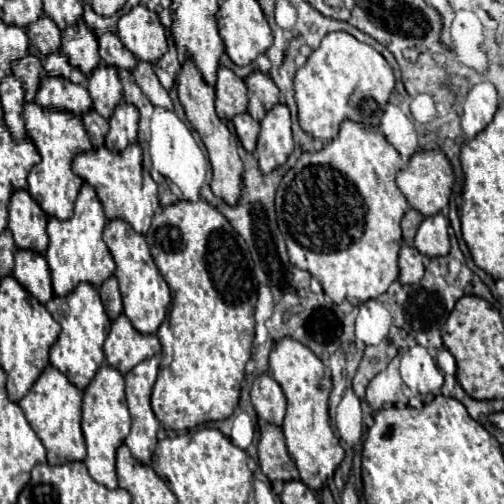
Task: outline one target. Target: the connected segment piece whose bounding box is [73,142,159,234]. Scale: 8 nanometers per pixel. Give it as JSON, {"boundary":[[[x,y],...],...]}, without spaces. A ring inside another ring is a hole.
{"boundary":[[[137,142],[129,144],[121,152],[111,152],[107,146],[101,146],[97,150],[91,148],[89,152],[79,152],[73,158],[73,170],[95,188],[107,218],[123,218],[137,232],[141,234],[147,232],[155,216],[155,210],[159,208],[159,198],[157,198],[157,184],[153,182],[149,170],[143,166],[141,146]]]}

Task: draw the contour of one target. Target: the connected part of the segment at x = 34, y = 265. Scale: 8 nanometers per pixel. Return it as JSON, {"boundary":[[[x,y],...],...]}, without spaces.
{"boundary":[[[19,248],[15,252],[15,268],[13,276],[23,284],[27,292],[31,292],[41,304],[51,300],[53,286],[51,286],[51,272],[49,264],[43,254],[35,250]]]}

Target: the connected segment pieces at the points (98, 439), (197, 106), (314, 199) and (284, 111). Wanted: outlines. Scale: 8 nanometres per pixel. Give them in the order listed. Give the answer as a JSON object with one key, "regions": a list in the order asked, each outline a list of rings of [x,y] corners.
{"regions":[[[[103,364],[95,378],[89,382],[89,386],[83,390],[83,418],[81,418],[81,430],[87,442],[87,456],[85,466],[93,480],[107,488],[117,488],[117,474],[115,474],[115,452],[123,444],[127,432],[131,428],[127,402],[125,402],[125,378],[123,374]]],[[[185,58],[181,72],[177,76],[177,92],[179,92],[179,100],[185,108],[187,120],[197,130],[197,134],[201,136],[201,140],[207,148],[211,168],[213,168],[213,180],[211,180],[213,194],[223,198],[227,204],[235,204],[235,200],[239,198],[239,184],[241,184],[241,174],[243,174],[243,162],[237,154],[237,142],[231,136],[227,124],[215,112],[215,88],[203,80],[201,72],[193,66],[193,62],[189,58]]],[[[345,120],[333,142],[325,144],[321,152],[303,152],[297,164],[281,178],[275,210],[291,264],[315,276],[335,304],[347,300],[349,304],[359,306],[371,298],[379,298],[399,278],[397,254],[403,244],[399,222],[409,208],[405,196],[395,184],[395,174],[401,168],[403,160],[399,152],[377,128]]],[[[275,104],[261,120],[261,132],[257,140],[257,160],[261,172],[271,172],[283,164],[291,152],[291,112],[287,104]]]]}

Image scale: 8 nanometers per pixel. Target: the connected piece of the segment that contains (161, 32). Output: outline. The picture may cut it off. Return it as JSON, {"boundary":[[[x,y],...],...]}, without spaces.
{"boundary":[[[145,4],[133,6],[127,14],[119,18],[117,36],[137,60],[151,62],[159,60],[167,52],[165,28],[159,20],[159,14],[149,10]]]}

